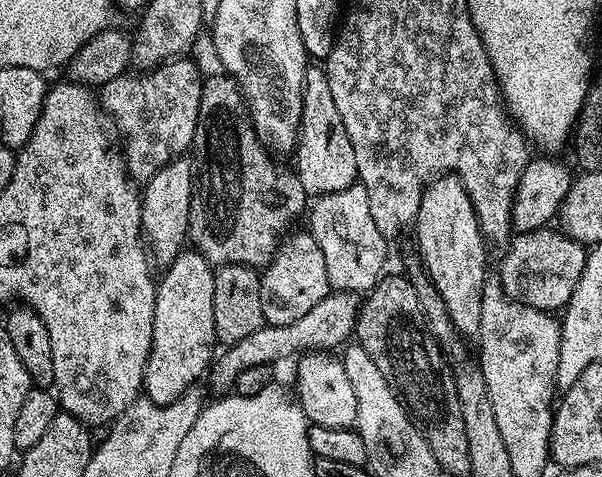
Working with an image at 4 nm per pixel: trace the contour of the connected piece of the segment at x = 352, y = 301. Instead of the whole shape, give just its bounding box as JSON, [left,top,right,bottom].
[207,291,361,394]

